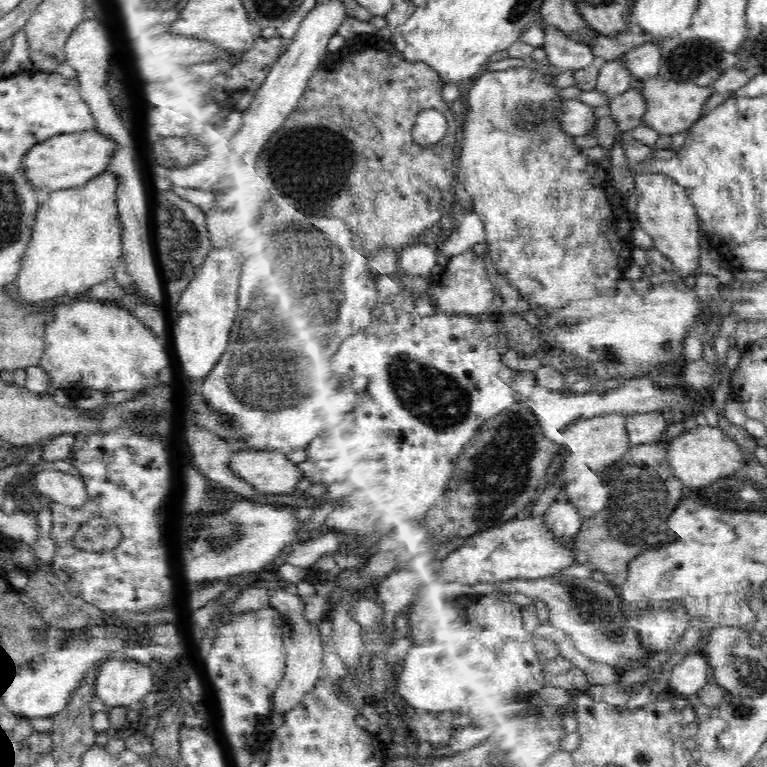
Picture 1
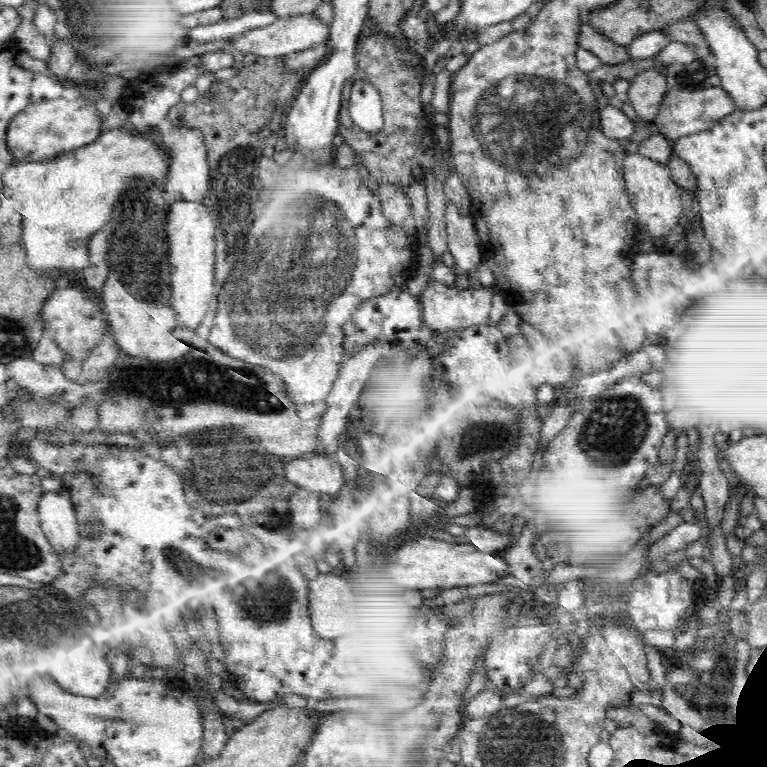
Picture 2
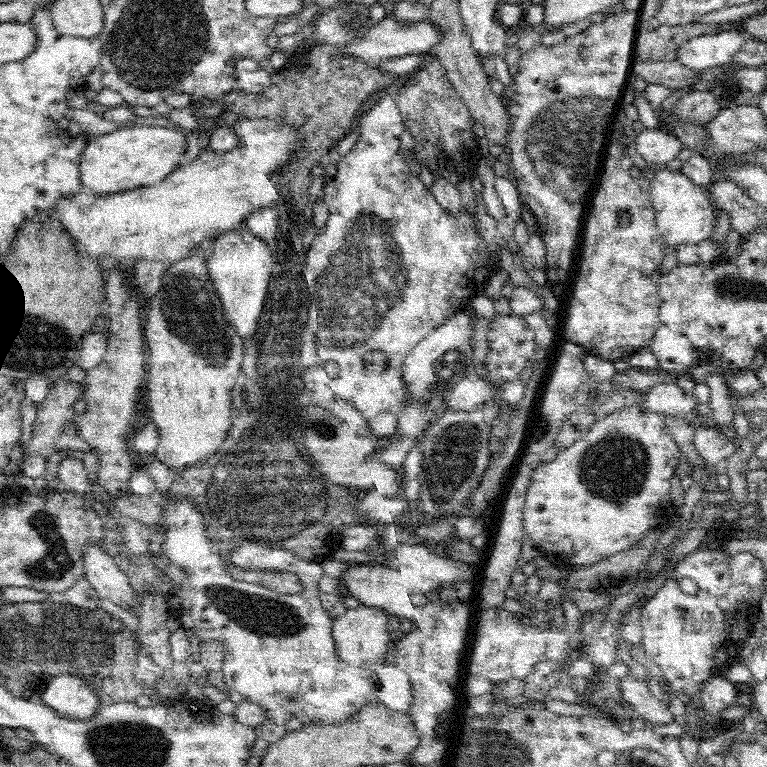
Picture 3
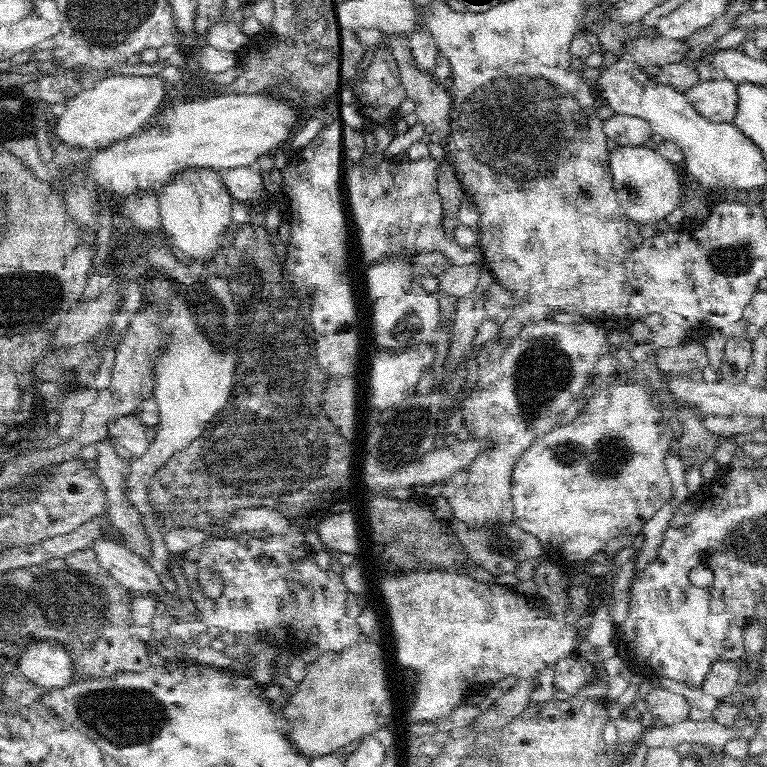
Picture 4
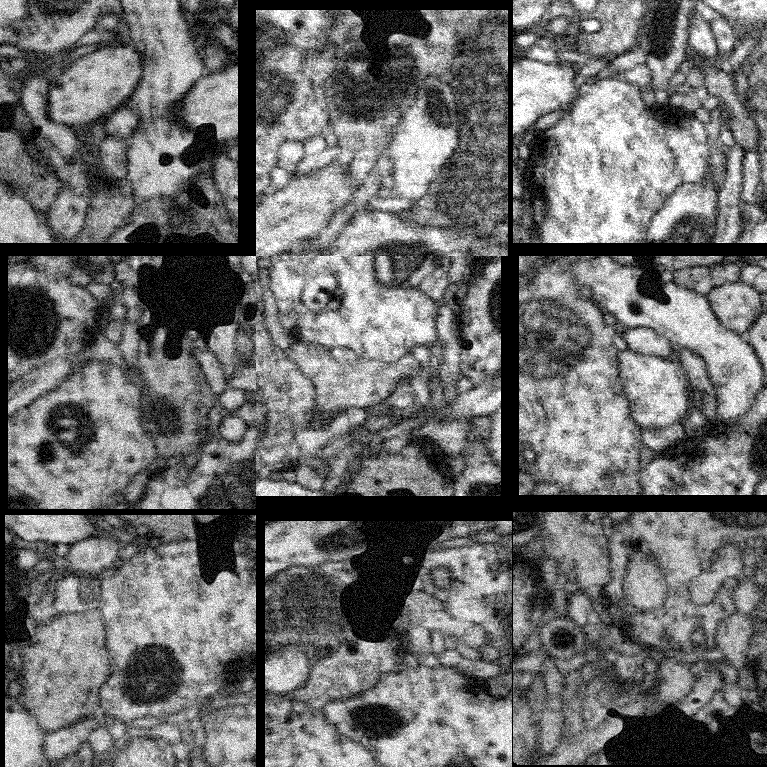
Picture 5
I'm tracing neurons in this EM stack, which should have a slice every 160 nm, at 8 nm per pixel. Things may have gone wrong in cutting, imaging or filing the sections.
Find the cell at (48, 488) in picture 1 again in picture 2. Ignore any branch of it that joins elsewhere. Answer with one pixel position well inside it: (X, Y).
(56, 513)

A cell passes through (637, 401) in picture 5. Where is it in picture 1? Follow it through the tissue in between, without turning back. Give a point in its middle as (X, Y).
(665, 209)

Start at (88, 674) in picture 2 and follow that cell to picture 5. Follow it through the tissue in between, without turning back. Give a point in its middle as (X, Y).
(286, 670)

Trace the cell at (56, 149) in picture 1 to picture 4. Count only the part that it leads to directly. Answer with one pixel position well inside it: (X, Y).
(116, 109)

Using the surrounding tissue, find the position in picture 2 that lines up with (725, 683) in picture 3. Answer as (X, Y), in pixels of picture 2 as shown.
(714, 648)

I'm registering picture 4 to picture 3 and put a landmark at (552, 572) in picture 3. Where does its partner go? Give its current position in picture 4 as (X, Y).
(551, 560)

